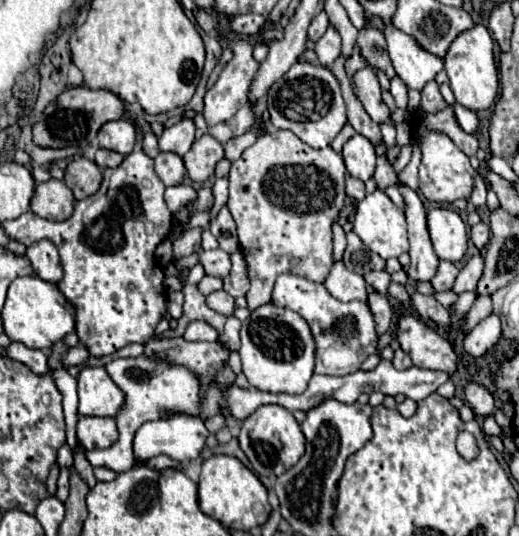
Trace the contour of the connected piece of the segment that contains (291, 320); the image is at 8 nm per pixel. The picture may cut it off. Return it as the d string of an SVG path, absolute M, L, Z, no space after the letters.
M265 304L253 310L243 322L239 354L243 360L243 374L251 386L263 392L301 394L305 392L313 374L315 340L309 324L297 312L279 308L275 304Z

